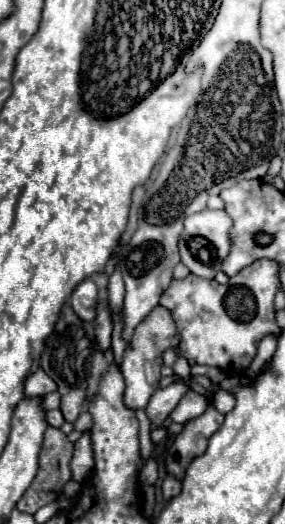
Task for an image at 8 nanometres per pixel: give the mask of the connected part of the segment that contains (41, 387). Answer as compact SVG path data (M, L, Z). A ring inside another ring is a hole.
M40 368L24 384L24 396L26 398L42 398L54 390L56 390L54 380L50 380Z

